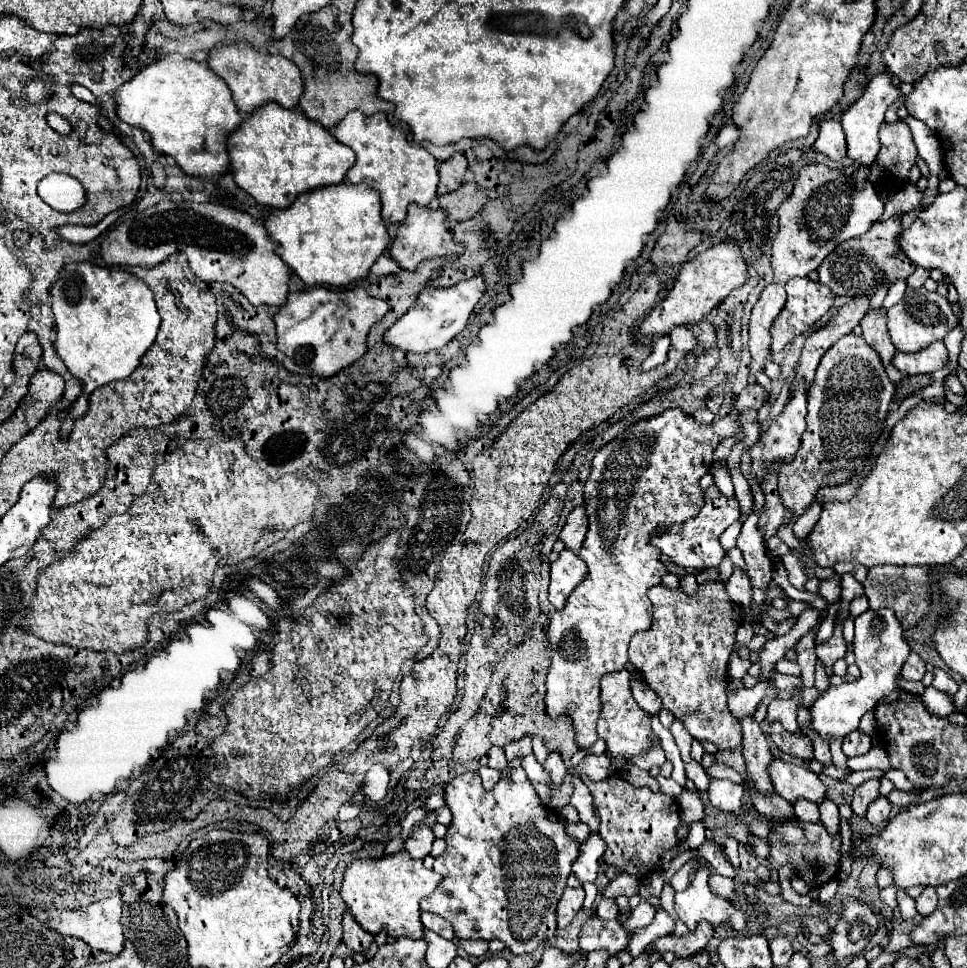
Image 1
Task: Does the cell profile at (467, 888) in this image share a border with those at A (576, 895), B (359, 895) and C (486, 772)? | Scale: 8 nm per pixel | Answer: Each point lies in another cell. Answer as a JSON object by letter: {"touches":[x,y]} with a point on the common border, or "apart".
{"A":{"touches":[556,907]},"B":{"touches":[433,888]},"C":{"touches":[483,786]}}

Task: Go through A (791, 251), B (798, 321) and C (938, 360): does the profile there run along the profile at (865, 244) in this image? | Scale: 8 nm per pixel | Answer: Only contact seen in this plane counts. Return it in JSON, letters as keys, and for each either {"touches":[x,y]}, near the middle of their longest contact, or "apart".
{"A":{"touches":[845,241]},"B":{"touches":[827,287]},"C":"apart"}

